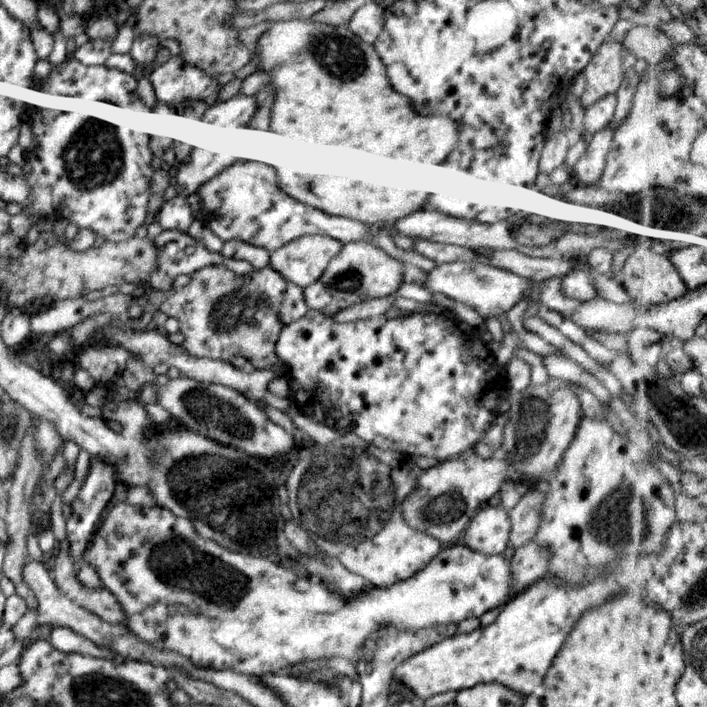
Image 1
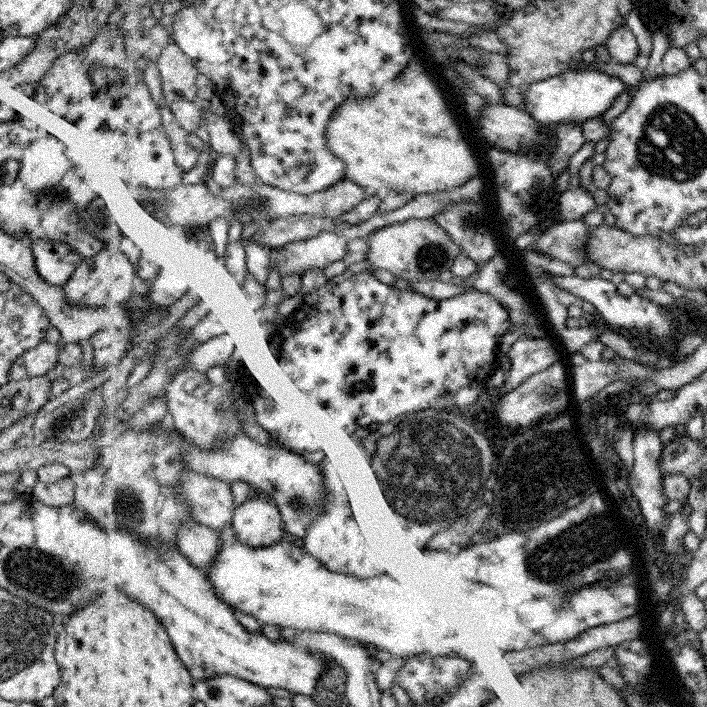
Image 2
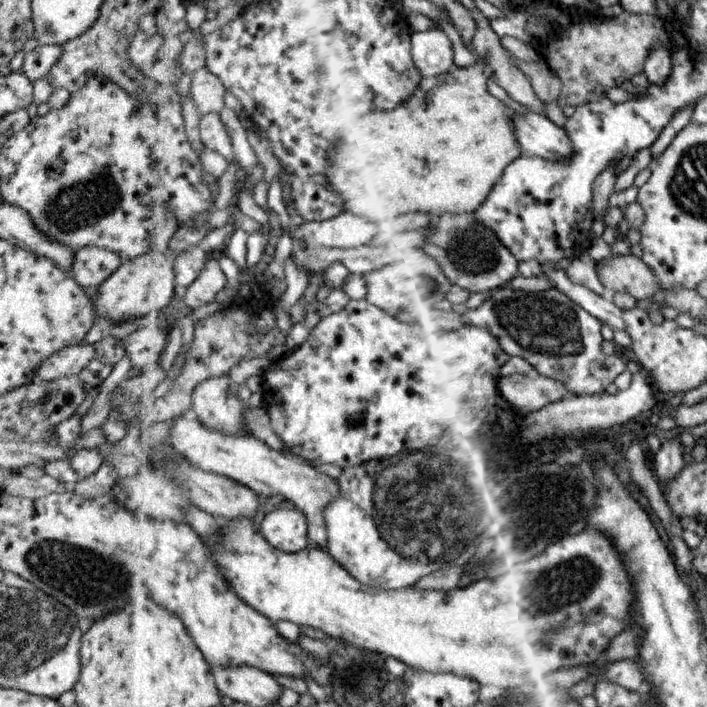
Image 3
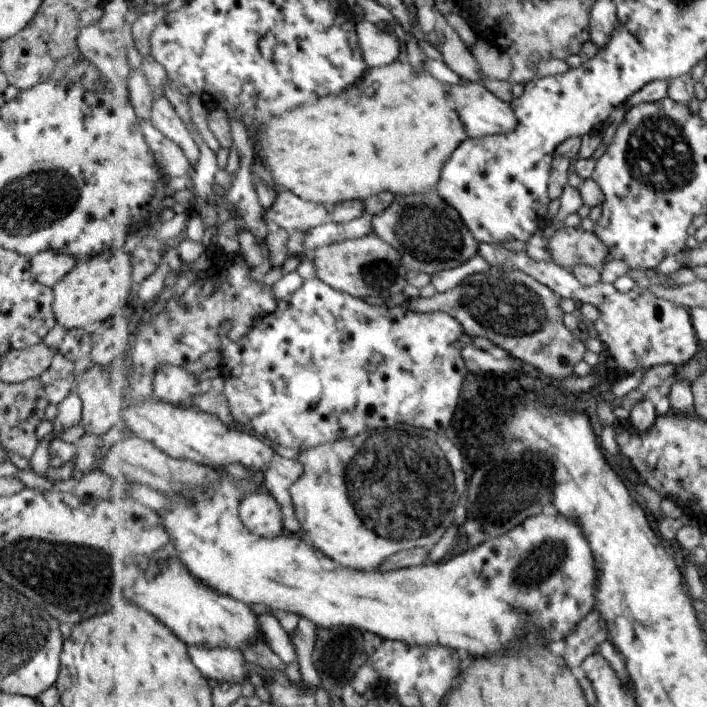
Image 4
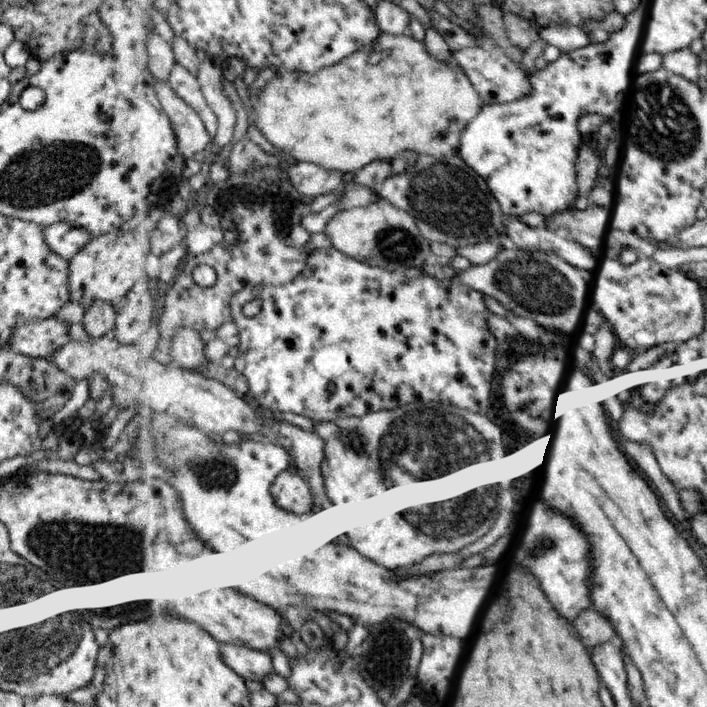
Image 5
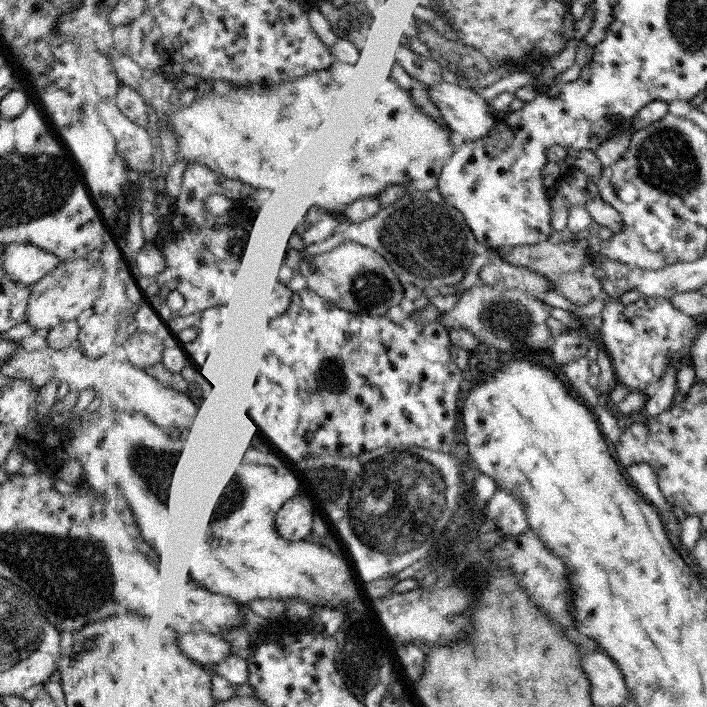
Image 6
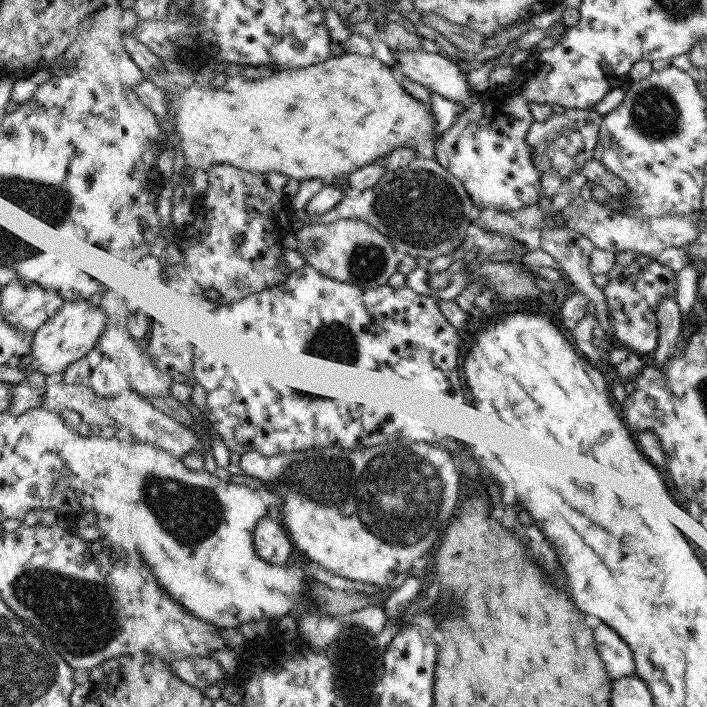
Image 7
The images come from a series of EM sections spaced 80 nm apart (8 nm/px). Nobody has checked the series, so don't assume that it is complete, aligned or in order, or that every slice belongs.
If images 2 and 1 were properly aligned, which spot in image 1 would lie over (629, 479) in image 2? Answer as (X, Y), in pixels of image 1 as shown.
(118, 491)

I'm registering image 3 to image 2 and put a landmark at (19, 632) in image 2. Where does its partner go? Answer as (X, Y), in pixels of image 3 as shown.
(45, 624)

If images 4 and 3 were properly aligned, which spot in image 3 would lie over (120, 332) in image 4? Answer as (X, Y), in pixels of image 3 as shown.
(154, 339)

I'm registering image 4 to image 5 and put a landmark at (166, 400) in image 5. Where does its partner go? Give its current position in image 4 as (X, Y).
(139, 423)

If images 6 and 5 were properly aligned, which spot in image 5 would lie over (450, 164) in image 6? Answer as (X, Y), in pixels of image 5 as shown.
(467, 124)

